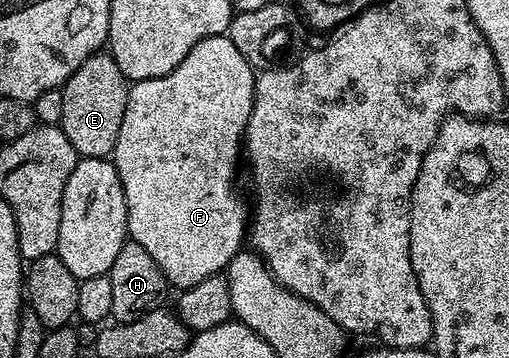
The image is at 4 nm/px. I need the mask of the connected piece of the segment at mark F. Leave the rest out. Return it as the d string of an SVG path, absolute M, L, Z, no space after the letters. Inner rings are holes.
M225 35L210 36L194 48L166 76L158 76L150 80L133 82L128 88L128 99L126 100L126 116L122 116L122 128L118 132L118 140L110 155L111 161L116 164L116 171L120 177L120 183L124 189L124 199L128 209L128 238L137 242L146 252L150 252L154 264L162 268L165 280L173 287L180 290L188 290L194 284L202 284L212 274L219 274L230 264L232 257L240 253L246 242L246 231L250 226L250 210L240 203L236 190L232 187L232 181L236 178L236 161L242 158L242 143L245 141L248 132L248 121L250 120L250 108L254 102L254 88L256 87L257 71L234 48L234 44Z

